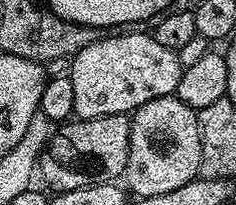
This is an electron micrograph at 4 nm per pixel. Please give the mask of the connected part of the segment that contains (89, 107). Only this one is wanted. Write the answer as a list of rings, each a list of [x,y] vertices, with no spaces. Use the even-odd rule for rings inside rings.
[[[152,33],[99,39],[74,54],[71,65],[67,76],[75,95],[73,112],[78,119],[132,115],[147,100],[176,95],[183,69],[176,50],[163,48]]]

